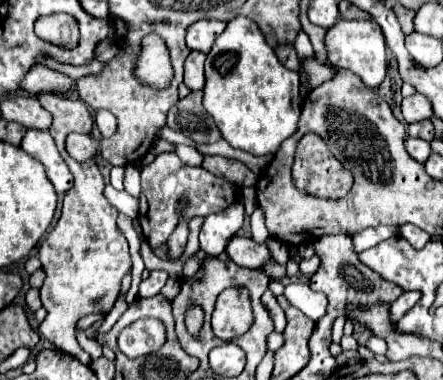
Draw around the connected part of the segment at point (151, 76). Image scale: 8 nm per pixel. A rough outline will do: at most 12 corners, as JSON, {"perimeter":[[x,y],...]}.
{"perimeter":[[160,36],[142,40],[136,76],[156,88],[170,84],[169,50]]}

